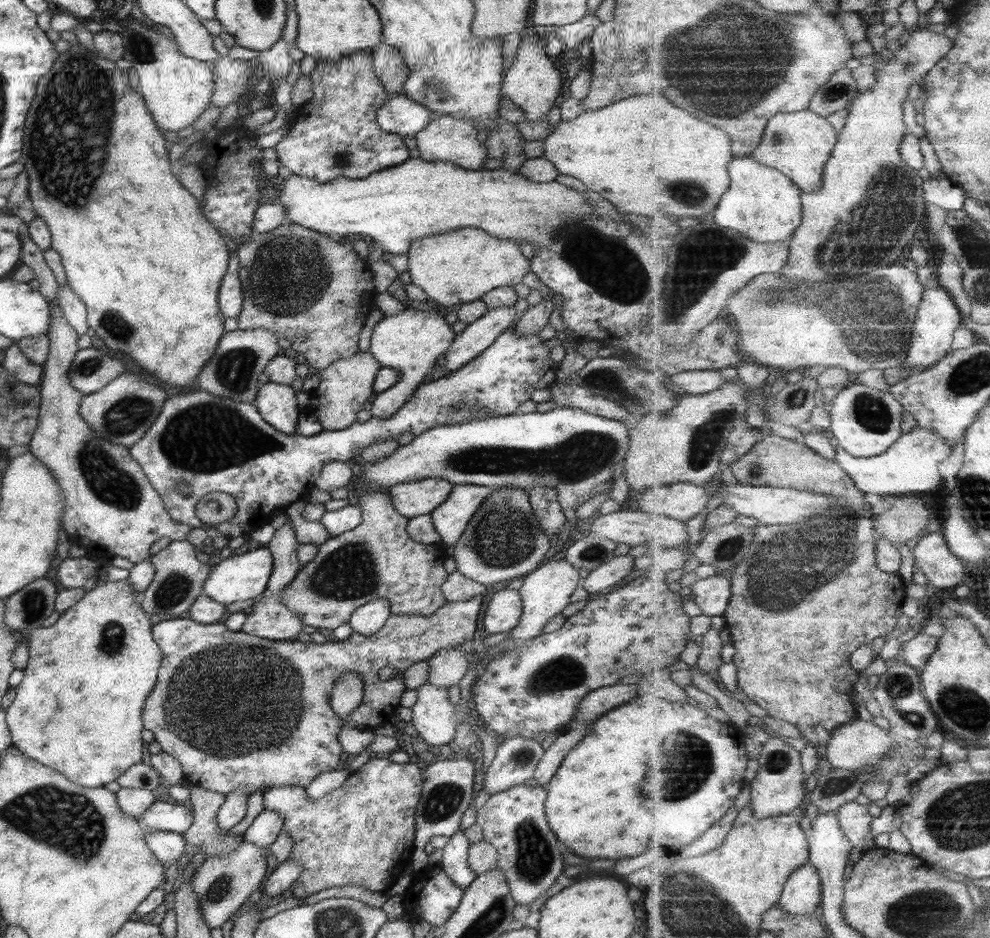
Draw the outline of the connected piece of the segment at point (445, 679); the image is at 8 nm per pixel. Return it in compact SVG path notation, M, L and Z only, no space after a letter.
M460 646L439 650L429 658L427 664L429 667L427 683L446 689L461 680L467 666Z

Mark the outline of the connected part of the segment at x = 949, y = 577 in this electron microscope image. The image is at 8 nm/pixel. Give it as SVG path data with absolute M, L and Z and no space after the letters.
M942 531L920 537L911 545L914 564L924 573L926 580L939 589L953 589L965 576L964 561L949 548Z

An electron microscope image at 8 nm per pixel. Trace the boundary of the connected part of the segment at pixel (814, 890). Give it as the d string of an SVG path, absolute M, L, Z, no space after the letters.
M808 862L787 879L779 905L792 915L812 914L822 902L822 880Z

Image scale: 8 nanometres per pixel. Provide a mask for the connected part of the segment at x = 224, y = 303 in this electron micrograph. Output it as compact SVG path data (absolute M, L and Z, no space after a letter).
M236 252L228 253L226 271L221 277L217 291L217 306L220 316L224 318L236 318L241 310L242 294L238 270L238 254Z

